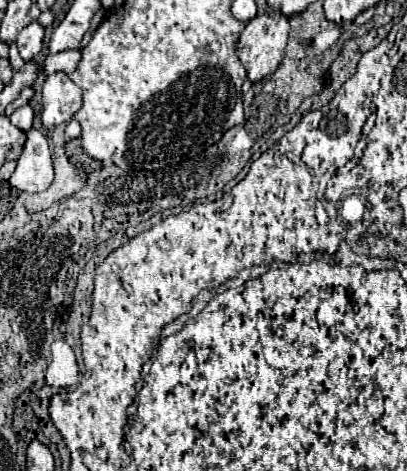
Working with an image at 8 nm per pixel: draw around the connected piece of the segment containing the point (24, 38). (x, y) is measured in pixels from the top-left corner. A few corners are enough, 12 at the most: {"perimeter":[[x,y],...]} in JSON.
{"perimeter":[[26,26],[16,40],[22,60],[32,60],[42,50],[44,28]]}

